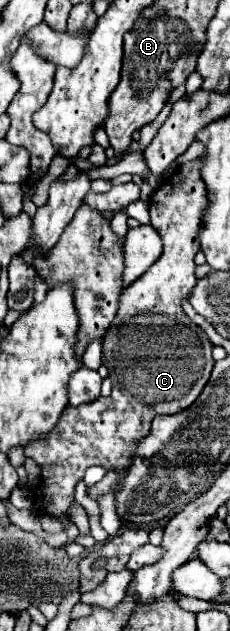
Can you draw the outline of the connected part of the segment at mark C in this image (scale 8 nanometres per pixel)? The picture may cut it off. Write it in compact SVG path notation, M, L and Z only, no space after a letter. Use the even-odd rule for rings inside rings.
M196 159L180 165L166 179L166 183L162 183L150 197L148 209L152 227L158 229L164 243L164 251L160 259L140 279L136 279L130 287L124 289L124 293L120 295L120 309L102 339L102 363L108 367L112 395L98 397L96 401L78 407L68 405L68 409L64 409L64 413L60 415L56 429L52 429L52 433L48 433L44 441L36 441L36 445L28 445L28 449L24 449L24 455L34 459L42 467L42 481L34 493L36 503L40 503L40 509L44 509L48 515L58 517L62 523L70 523L68 509L74 501L74 489L84 479L84 471L88 467L100 465L104 469L124 473L132 463L136 445L150 433L152 419L158 415L172 415L188 409L198 399L210 379L214 367L212 343L208 335L188 319L180 305L182 299L186 299L192 287L196 285L194 253L200 249L200 215L204 215L206 207L206 185L200 177L200 167L202 161Z

